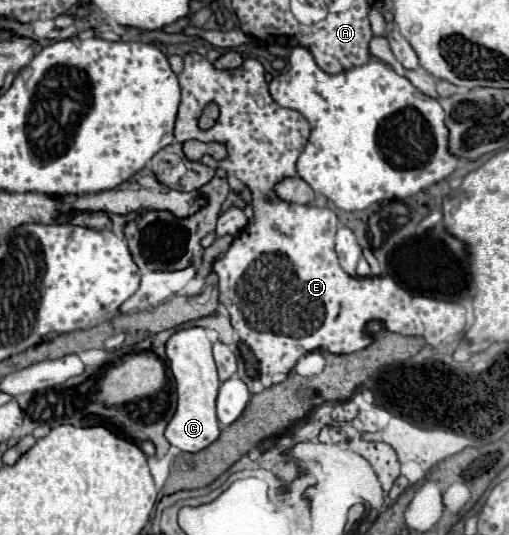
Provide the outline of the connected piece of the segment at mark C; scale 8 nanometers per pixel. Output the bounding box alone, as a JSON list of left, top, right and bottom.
[166,327,220,453]

